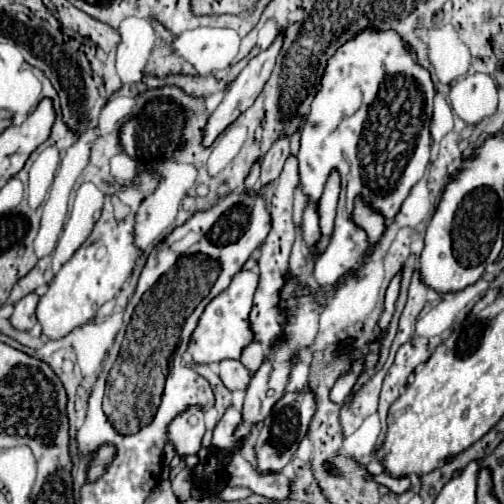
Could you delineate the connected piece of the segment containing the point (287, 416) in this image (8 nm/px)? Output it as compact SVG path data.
M294 392L284 394L276 406L272 408L272 422L270 422L270 436L268 440L258 448L256 446L256 458L258 458L258 470L260 472L280 472L294 456L300 438L308 430L308 424L316 412L316 398L312 392L306 392L304 396L298 396Z

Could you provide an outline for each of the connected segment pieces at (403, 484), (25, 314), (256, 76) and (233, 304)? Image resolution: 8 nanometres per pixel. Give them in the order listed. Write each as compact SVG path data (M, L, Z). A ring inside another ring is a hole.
M384 474L384 478L382 480L378 480L380 484L384 484L384 486L388 486L392 492L396 492L396 494L402 494L402 492L406 492L406 490L410 490L410 486L412 486L412 482L410 482L410 478L408 476L400 476L400 478L394 478L394 476L386 476Z
M30 292L26 294L20 302L14 304L14 314L10 316L10 322L18 330L32 330L36 324L36 304L38 304L38 294Z
M278 34L278 36L274 38L274 42L272 42L266 50L262 50L258 56L254 56L254 58L248 62L248 66L238 74L238 78L230 84L226 96L222 98L222 102L218 104L218 108L214 110L214 114L210 116L210 120L208 120L208 124L206 124L206 130L204 130L204 146L210 146L210 144L216 140L216 136L218 136L228 124L232 124L248 106L252 106L252 102L254 102L256 96L262 92L266 80L268 80L270 74L272 74L276 56L280 54L280 48L282 48L282 40L284 40L284 34Z
M240 270L230 286L222 290L202 312L198 326L194 328L190 342L188 342L188 352L192 354L194 362L198 364L212 364L220 362L224 358L240 358L244 346L248 346L254 340L254 332L250 328L250 310L252 310L252 300L254 292L258 286L258 274L252 270Z

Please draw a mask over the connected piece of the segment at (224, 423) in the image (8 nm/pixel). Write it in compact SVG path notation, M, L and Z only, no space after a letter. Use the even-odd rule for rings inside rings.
M228 408L226 414L222 416L222 420L216 424L214 428L214 436L212 436L212 446L214 448L236 448L236 428L242 422L242 414L236 408Z

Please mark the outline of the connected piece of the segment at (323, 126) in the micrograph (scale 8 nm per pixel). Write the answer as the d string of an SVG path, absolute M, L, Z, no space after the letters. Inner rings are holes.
M364 28L334 56L326 60L320 88L314 94L310 114L300 140L300 184L308 196L302 230L308 248L320 238L316 204L328 174L336 168L342 176L342 196L336 212L336 226L328 248L314 260L314 278L320 288L334 286L350 270L364 266L368 238L352 222L356 194L362 194L370 206L376 206L386 218L386 226L400 210L410 188L426 174L430 164L430 120L434 102L434 84L430 72L422 68L404 40L394 30Z

